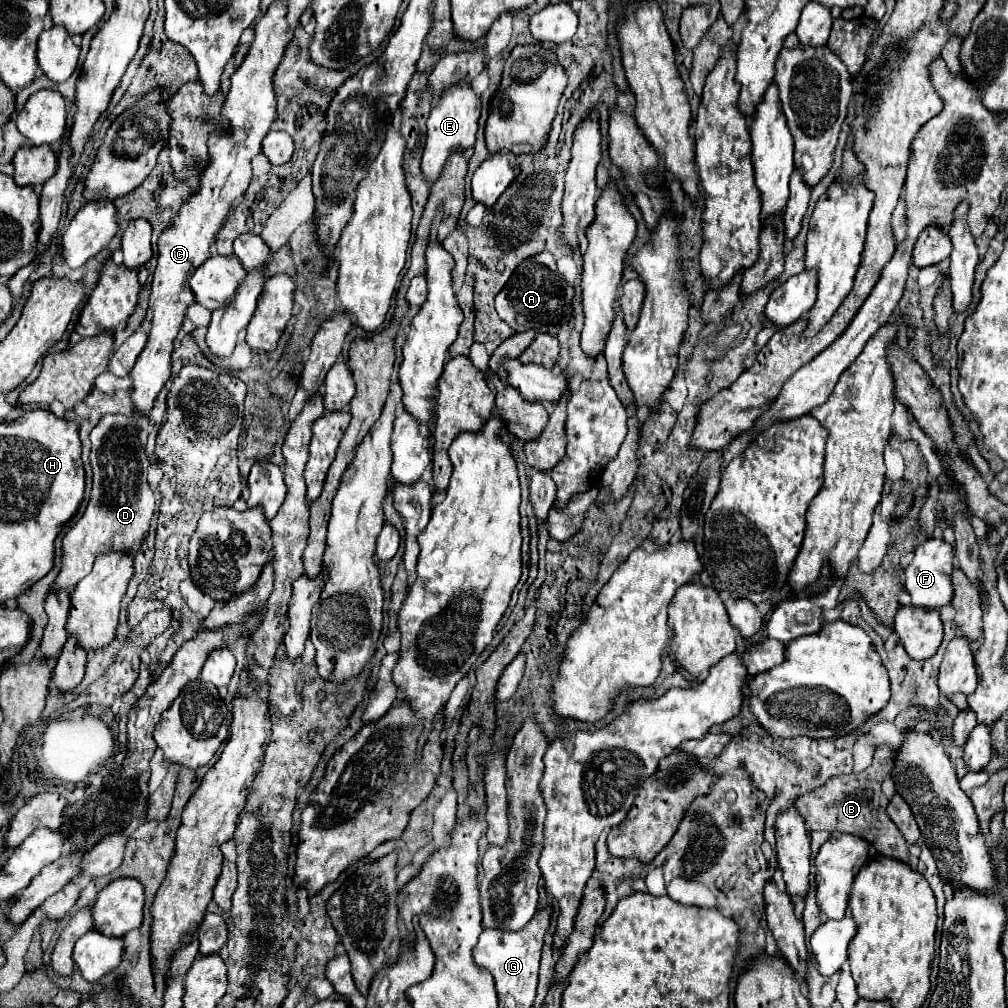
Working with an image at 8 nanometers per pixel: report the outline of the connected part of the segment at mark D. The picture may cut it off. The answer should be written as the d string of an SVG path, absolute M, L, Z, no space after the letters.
M103 415L95 429L89 435L93 449L91 449L91 467L93 467L93 489L91 489L91 499L81 515L81 519L65 533L63 537L63 555L61 555L61 573L55 579L57 589L71 589L81 581L87 573L91 573L93 559L101 553L107 553L109 549L123 549L125 553L135 555L137 543L145 539L149 533L149 521L155 511L155 497L153 491L147 485L147 469L149 469L149 459L145 455L145 445L139 439L139 431L133 427L131 419L125 415Z

